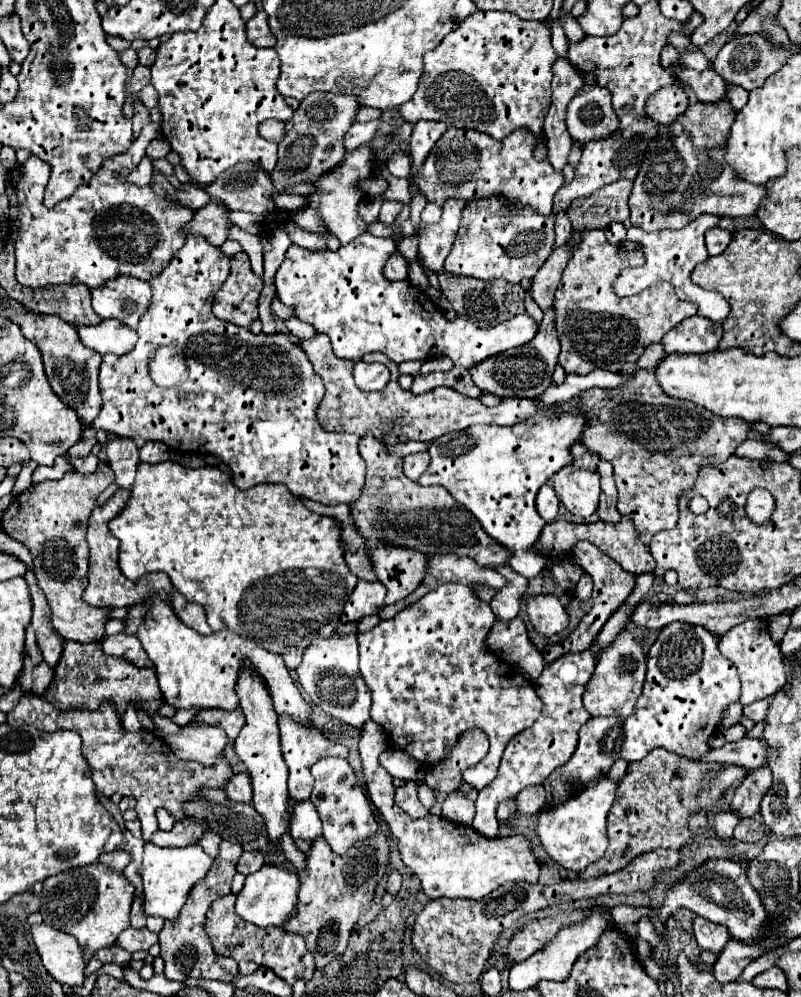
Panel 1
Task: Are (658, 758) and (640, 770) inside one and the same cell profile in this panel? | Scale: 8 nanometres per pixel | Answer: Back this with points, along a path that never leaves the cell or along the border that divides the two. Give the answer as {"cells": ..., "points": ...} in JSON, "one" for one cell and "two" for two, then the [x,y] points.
{"cells":"one","points":[[652,768]]}

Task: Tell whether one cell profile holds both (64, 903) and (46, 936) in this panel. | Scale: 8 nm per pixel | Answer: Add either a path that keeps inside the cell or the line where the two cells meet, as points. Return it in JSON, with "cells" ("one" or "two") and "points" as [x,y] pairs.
{"cells":"two","points":[[44,922],[48,926],[62,931],[64,934],[72,935],[72,938],[75,938],[79,944],[83,959],[86,962]]}

